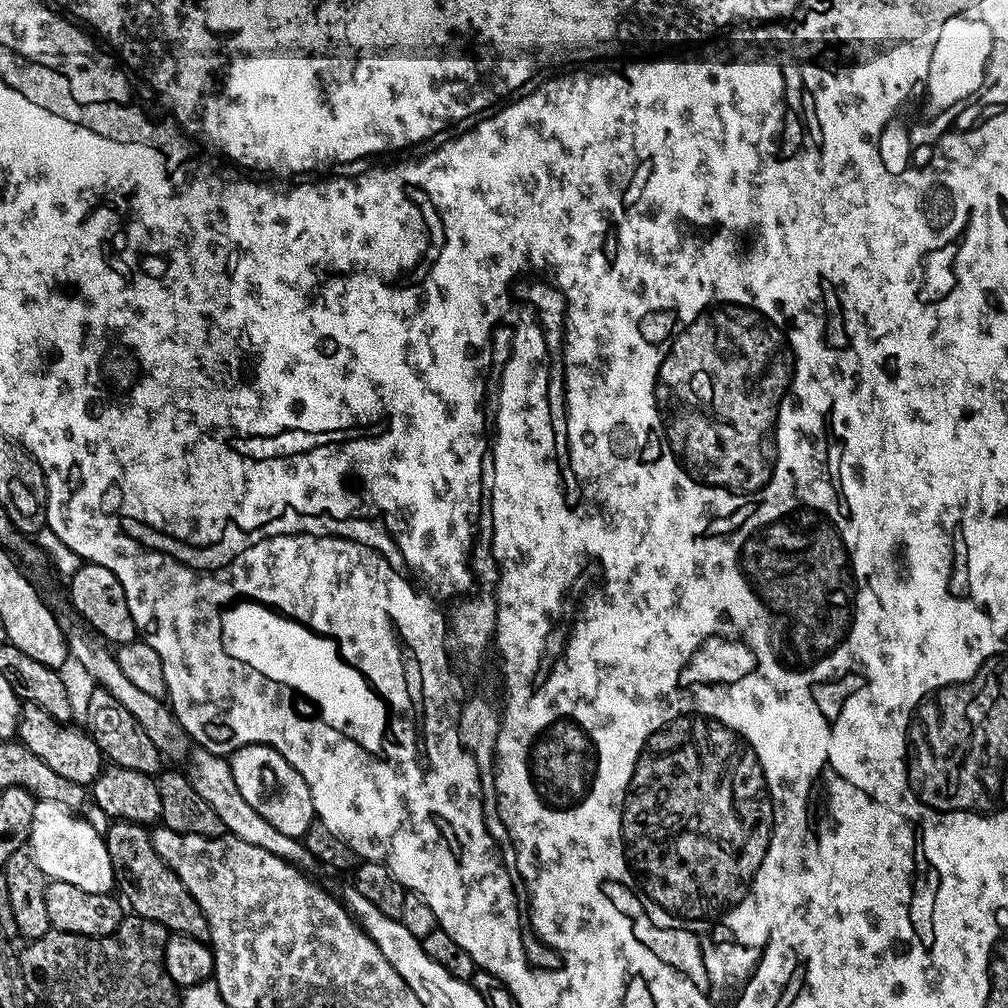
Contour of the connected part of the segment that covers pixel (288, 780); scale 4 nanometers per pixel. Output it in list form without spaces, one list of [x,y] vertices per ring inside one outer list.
[[[247,744],[232,753],[230,763],[242,798],[246,798],[246,802],[250,802],[250,806],[254,806],[254,810],[258,810],[258,814],[274,826],[274,830],[282,830],[282,834],[297,838],[306,835],[316,815],[314,802],[310,798],[310,786],[306,786],[302,774],[298,774],[298,770],[294,770],[294,766],[290,766],[278,750],[269,744]]]

